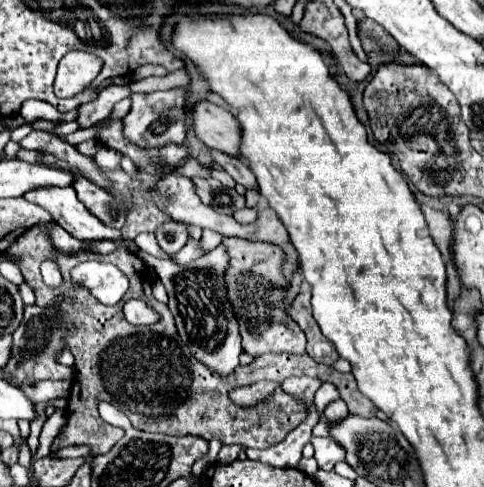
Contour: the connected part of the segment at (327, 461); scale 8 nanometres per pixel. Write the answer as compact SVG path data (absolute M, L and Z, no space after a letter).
M312 437L310 441L314 445L314 457L324 471L332 471L338 461L346 459L346 449L334 441L332 437Z

